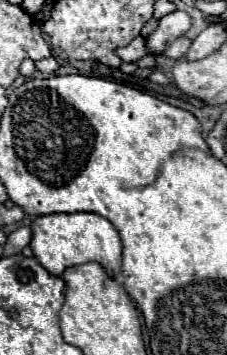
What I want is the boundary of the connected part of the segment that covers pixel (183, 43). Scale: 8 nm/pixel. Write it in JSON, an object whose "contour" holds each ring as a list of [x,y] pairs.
{"contour":[[[179,37],[179,39],[175,39],[175,41],[169,45],[169,49],[167,49],[163,55],[165,55],[165,57],[171,57],[171,59],[179,59],[179,57],[183,57],[183,55],[187,53],[189,45],[191,45],[191,39]]]}

